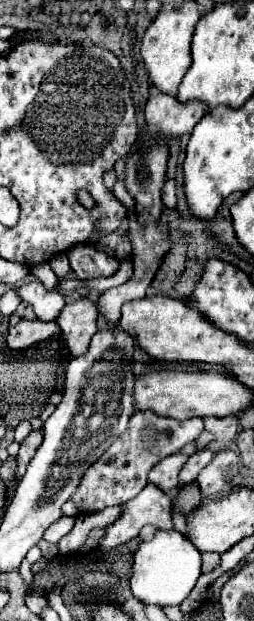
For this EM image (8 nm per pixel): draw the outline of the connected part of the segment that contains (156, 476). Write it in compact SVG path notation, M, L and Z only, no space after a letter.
M173 454L173 456L167 456L163 462L157 462L153 468L151 468L151 474L147 476L147 480L155 486L159 486L163 492L167 494L173 494L177 488L179 488L179 480L177 480L177 474L181 470L181 466L185 464L187 456L183 454Z

